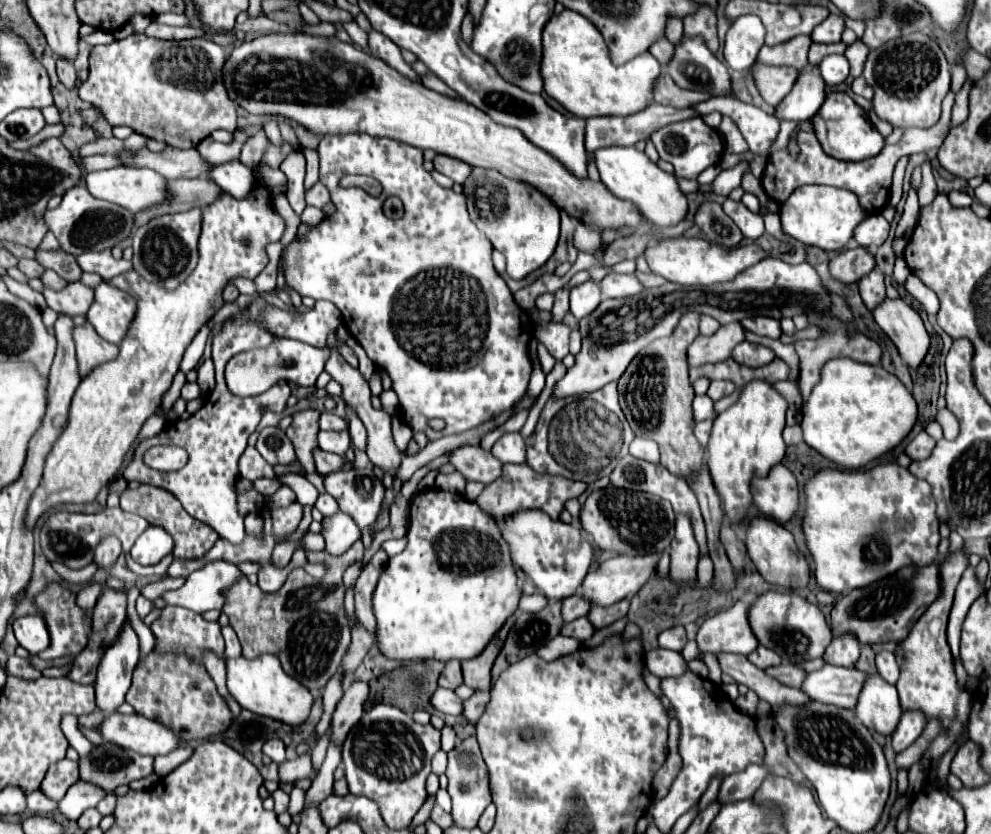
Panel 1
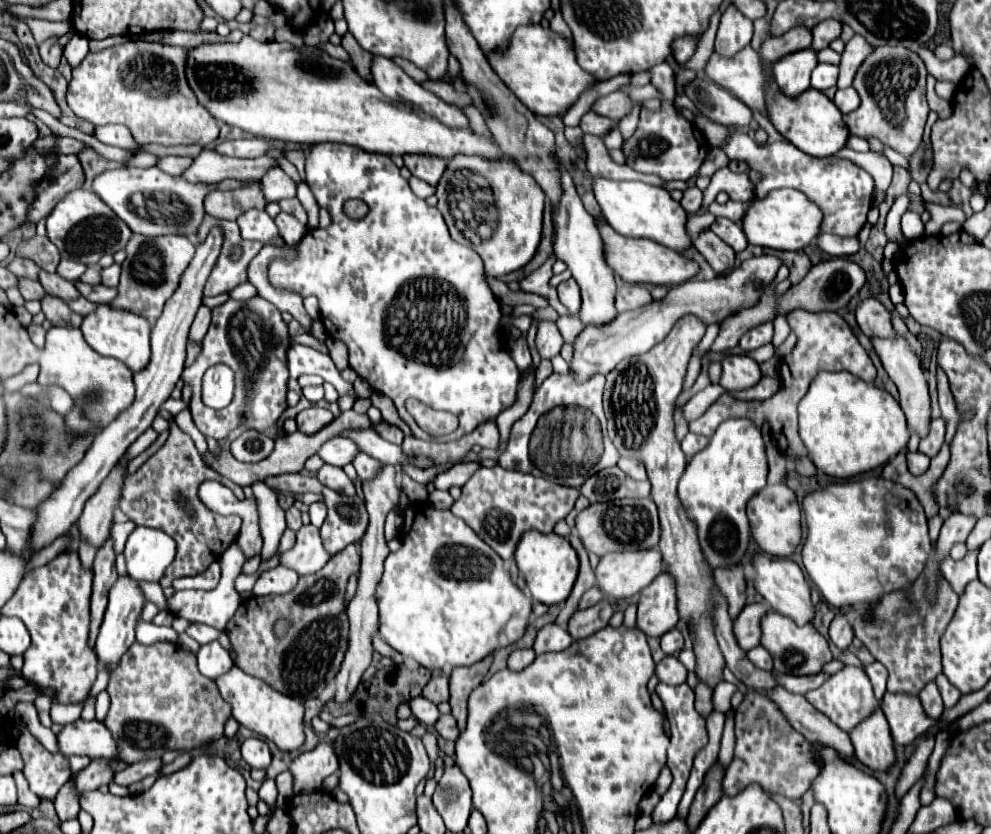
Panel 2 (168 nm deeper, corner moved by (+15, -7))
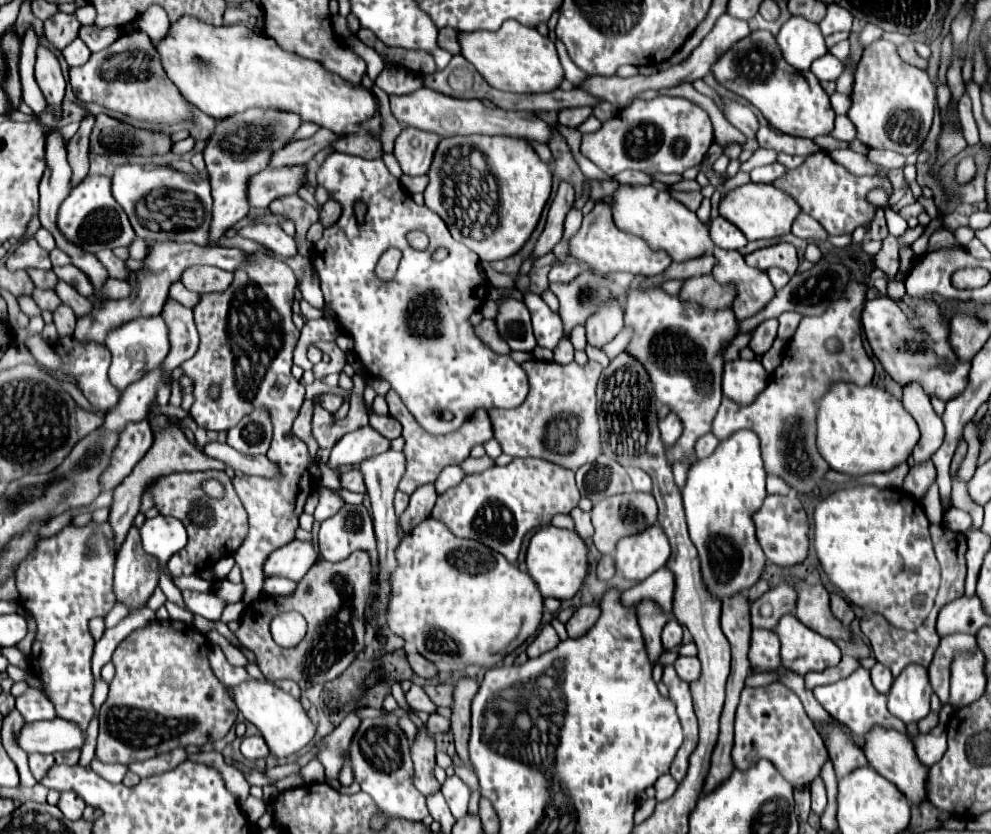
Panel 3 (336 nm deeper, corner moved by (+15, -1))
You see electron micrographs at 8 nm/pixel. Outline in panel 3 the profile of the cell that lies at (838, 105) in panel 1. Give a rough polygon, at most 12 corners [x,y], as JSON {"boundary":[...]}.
{"boundary":[[769,31],[713,65],[727,91],[781,133],[833,131],[829,95],[793,71]]}

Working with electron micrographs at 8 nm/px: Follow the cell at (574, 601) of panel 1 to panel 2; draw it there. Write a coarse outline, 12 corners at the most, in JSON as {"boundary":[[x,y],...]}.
{"boundary":[[591,587],[581,597],[577,609],[593,607],[603,593]]}

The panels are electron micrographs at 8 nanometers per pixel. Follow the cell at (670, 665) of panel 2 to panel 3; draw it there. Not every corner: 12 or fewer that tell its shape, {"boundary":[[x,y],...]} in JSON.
{"boundary":[[679,657],[675,671],[691,683],[701,675],[701,661]]}

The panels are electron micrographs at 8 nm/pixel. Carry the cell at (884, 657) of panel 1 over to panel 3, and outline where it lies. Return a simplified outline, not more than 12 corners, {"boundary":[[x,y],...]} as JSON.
{"boundary":[[877,663],[871,669],[873,687],[889,693],[893,685],[891,671]]}

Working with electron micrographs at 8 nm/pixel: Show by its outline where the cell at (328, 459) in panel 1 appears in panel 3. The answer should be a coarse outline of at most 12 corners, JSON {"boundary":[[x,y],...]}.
{"boundary":[[359,469],[343,473],[341,485],[353,493],[365,493]]}

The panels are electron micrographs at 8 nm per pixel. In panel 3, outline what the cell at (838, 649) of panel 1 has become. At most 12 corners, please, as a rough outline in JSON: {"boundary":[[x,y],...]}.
{"boundary":[[831,593],[831,609],[837,619],[847,623],[855,619],[849,601]]}

